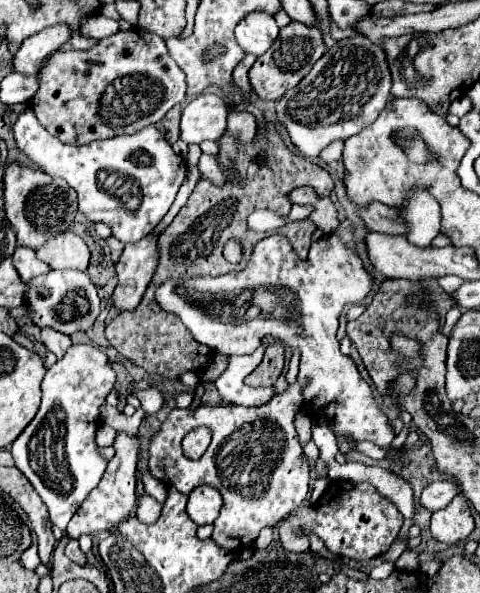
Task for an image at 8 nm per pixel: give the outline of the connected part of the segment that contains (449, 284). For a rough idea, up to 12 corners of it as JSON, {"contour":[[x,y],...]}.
{"contour":[[457,276],[438,279],[439,286],[448,293],[454,292],[463,279]]}

